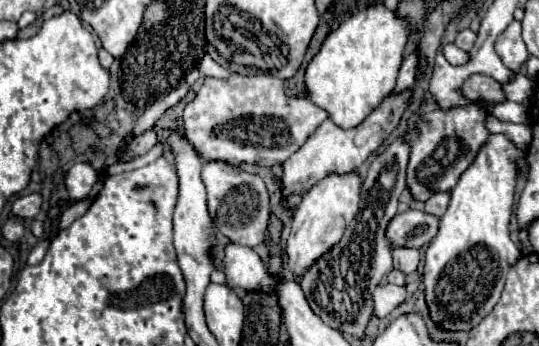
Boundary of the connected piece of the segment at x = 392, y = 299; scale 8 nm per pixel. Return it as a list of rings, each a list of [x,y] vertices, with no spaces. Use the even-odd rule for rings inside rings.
[[[380,285],[374,291],[374,315],[376,317],[386,317],[394,307],[398,307],[400,303],[404,303],[406,299],[406,287],[400,285]]]

